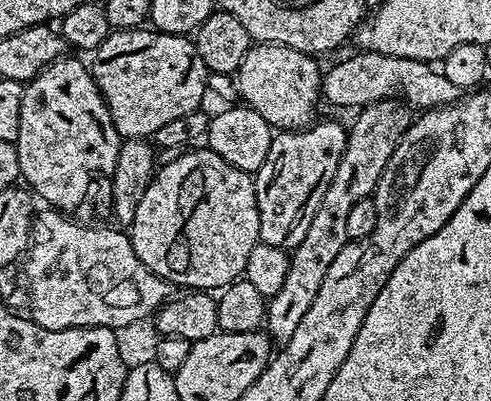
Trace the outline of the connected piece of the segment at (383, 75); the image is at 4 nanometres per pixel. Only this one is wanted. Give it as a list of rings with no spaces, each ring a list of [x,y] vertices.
[[[360,49],[358,53],[341,59],[328,70],[326,67],[321,78],[321,98],[324,103],[362,108],[374,102],[384,102],[386,98],[400,98],[408,106],[424,111],[434,106],[448,106],[451,102],[458,102],[461,97],[457,84],[445,80],[442,69],[432,68],[426,62],[385,56],[381,52],[365,49]]]

